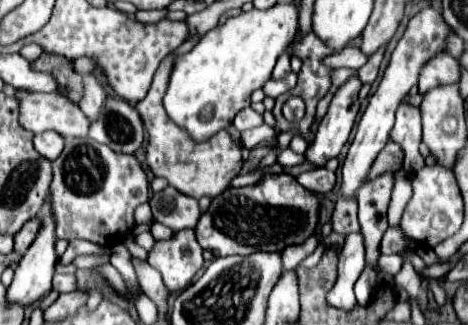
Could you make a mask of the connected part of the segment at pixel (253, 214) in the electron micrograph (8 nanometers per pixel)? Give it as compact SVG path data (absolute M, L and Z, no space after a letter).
M266 174L260 182L244 188L228 188L218 194L208 210L202 214L196 226L196 238L204 250L210 250L214 256L232 256L232 254L252 254L258 250L284 250L290 244L300 244L314 234L318 226L320 202L318 198L302 188L288 174Z

